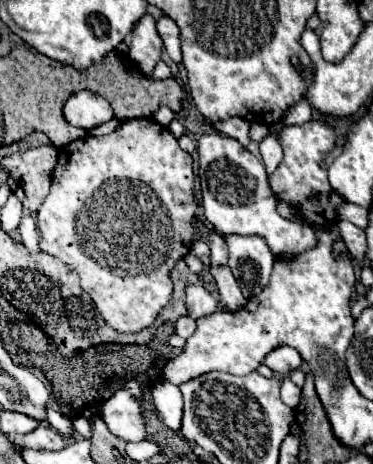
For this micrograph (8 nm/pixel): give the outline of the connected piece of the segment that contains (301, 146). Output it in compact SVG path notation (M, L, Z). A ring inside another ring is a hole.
M316 120L316 122L306 122L300 126L282 126L276 132L276 136L284 150L284 158L282 158L280 166L276 168L276 172L268 178L274 196L290 200L290 204L294 204L302 212L302 216L306 216L306 220L310 224L328 228L330 224L336 222L336 208L344 202L330 188L326 170L320 168L326 154L334 148L334 142L336 142L334 130Z

